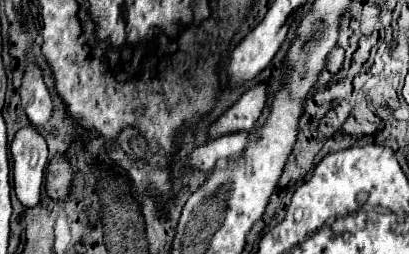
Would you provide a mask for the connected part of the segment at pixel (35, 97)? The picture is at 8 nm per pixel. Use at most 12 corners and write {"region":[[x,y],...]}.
{"region":[[35,59],[29,61],[21,105],[33,125],[49,121],[53,97]]}

